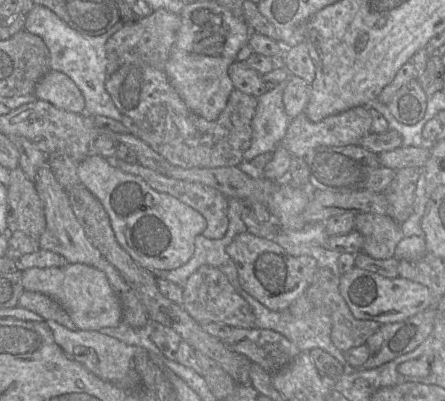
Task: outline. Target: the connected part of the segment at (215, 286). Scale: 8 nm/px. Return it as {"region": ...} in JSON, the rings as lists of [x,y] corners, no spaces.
{"region":[[[202,265],[192,273],[183,287],[182,308],[199,324],[216,322],[231,328],[255,327],[255,315],[250,304],[236,291],[219,269]]]}

